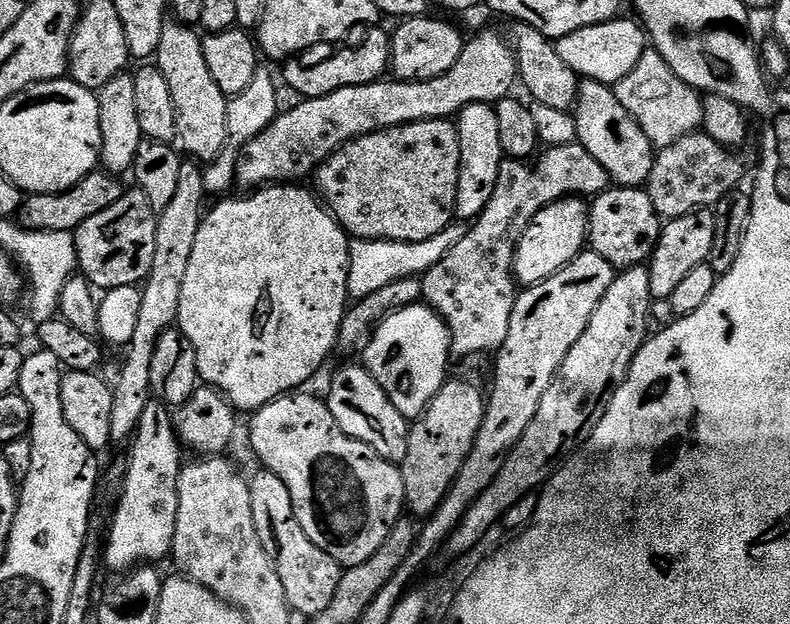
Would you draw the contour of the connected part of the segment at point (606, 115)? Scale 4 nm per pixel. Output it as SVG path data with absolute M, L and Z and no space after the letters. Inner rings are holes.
M581 79L574 103L576 140L594 154L594 159L606 170L609 181L622 188L639 188L647 185L652 169L654 146L646 138L642 126L622 106L615 91L598 81Z

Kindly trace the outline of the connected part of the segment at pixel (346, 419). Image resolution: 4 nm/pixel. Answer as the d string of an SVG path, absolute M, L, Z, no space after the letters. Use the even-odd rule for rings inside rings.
M363 363L348 364L333 374L332 381L328 384L326 403L330 414L334 414L334 422L338 422L340 431L370 446L391 464L399 465L404 460L408 445L409 417L404 416L398 406L394 406L394 402L390 402L386 390L378 386Z

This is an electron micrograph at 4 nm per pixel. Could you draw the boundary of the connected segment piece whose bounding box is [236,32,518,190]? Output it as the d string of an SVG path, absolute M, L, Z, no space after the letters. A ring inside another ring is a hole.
M480 32L473 40L465 43L458 62L446 74L433 80L398 80L381 78L373 84L362 86L346 86L342 90L334 90L334 94L319 96L313 100L307 98L302 106L295 110L281 112L266 130L262 130L246 147L240 150L236 159L236 184L244 190L256 190L261 186L271 186L281 182L299 181L299 176L315 173L317 167L324 163L333 152L337 152L348 140L377 132L381 128L393 128L398 124L409 124L419 120L443 120L455 117L468 104L490 104L503 100L509 95L512 83L517 83L516 53L507 39L504 40L496 32Z

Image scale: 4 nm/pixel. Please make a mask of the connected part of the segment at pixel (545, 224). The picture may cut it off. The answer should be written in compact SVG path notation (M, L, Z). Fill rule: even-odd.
M565 196L540 208L525 226L516 244L516 257L512 263L512 275L517 285L537 284L566 267L588 244L589 205L579 196Z

